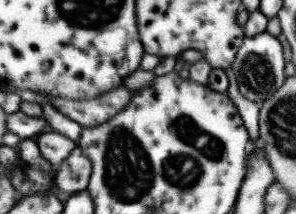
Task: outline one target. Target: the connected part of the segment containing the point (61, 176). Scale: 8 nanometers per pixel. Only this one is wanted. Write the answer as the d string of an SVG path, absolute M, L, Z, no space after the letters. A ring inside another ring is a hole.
M77 147L76 150L73 150L73 154L58 166L56 186L66 196L73 196L88 188L92 173L91 160L85 156L81 148Z

